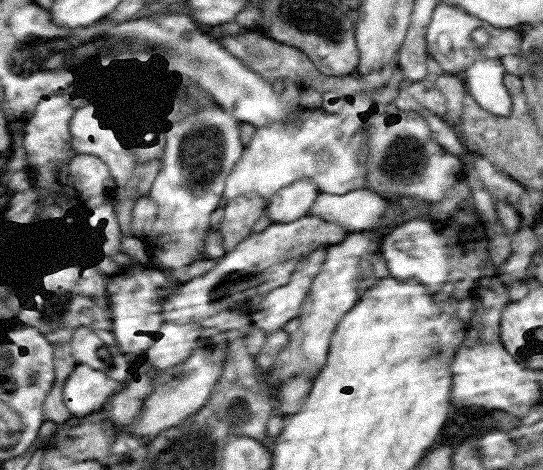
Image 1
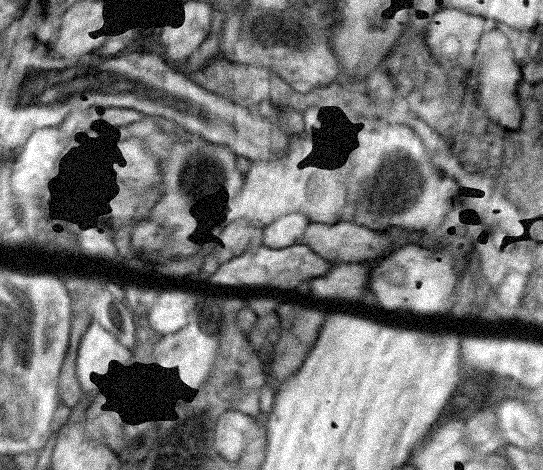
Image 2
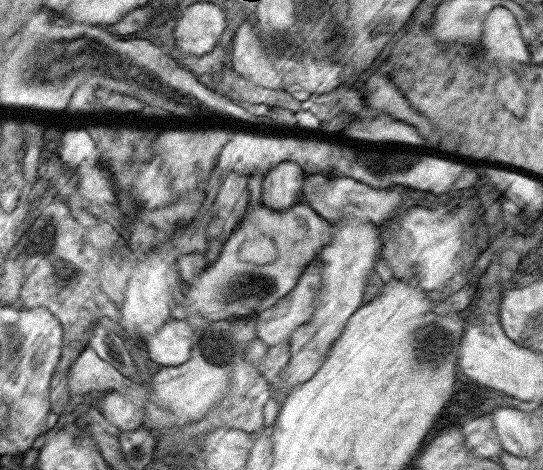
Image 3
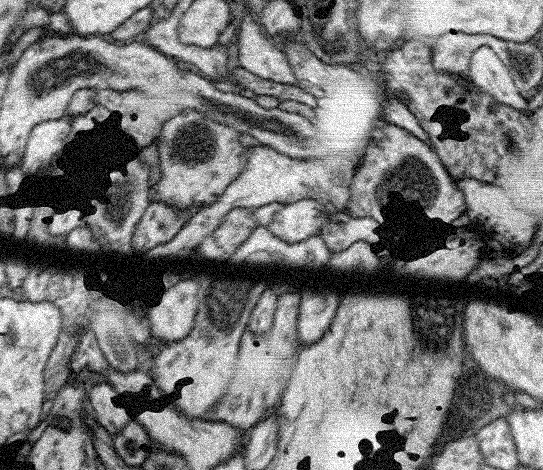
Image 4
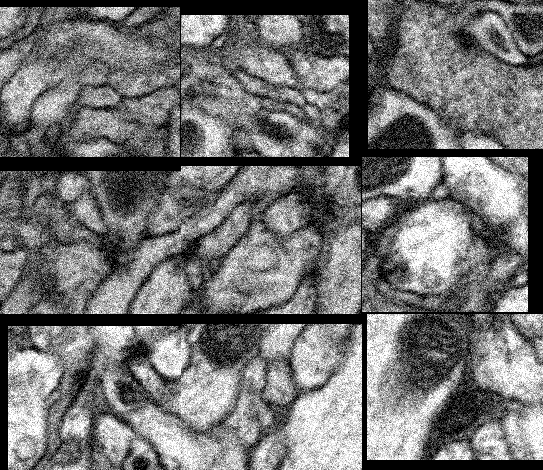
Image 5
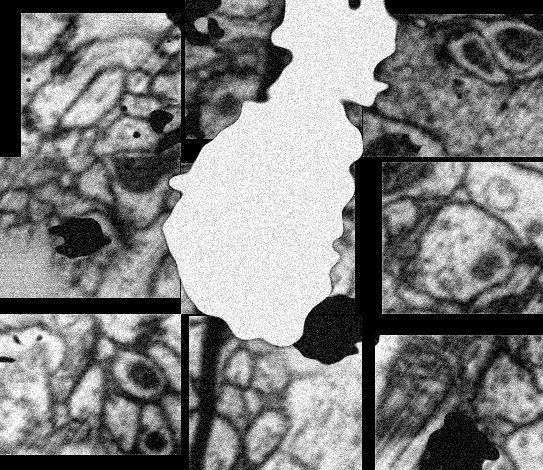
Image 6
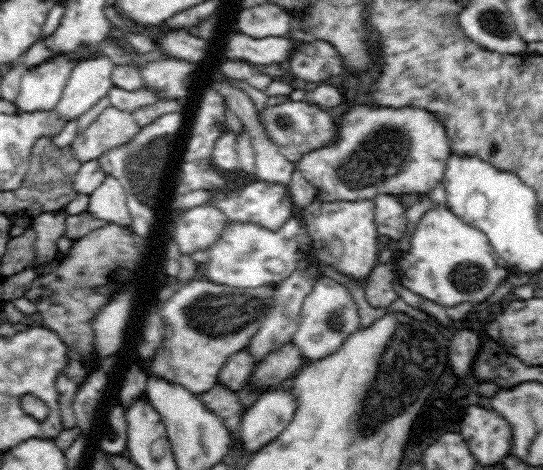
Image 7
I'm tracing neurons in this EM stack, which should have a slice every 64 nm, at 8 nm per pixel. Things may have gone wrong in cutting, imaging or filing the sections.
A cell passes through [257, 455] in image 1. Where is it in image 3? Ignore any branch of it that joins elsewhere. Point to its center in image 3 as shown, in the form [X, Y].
[225, 452]

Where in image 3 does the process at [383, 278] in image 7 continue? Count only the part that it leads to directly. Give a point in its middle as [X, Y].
[375, 286]

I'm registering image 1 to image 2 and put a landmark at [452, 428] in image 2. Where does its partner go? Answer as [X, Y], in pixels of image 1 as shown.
[443, 454]

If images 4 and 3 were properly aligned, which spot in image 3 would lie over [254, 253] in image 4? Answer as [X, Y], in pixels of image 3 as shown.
[250, 233]

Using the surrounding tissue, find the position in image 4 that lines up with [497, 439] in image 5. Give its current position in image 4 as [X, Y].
[507, 440]

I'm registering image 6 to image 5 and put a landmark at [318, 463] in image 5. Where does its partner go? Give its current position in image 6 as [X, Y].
[310, 451]

